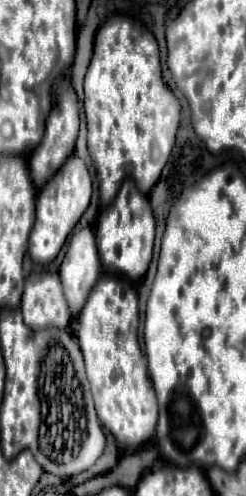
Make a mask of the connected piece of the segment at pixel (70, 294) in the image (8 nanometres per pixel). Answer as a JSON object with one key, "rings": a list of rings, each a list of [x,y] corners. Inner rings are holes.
{"rings":[[[83,228],[73,234],[59,268],[65,298],[73,316],[81,312],[101,270],[99,254],[95,252],[95,234],[91,228]]]}

